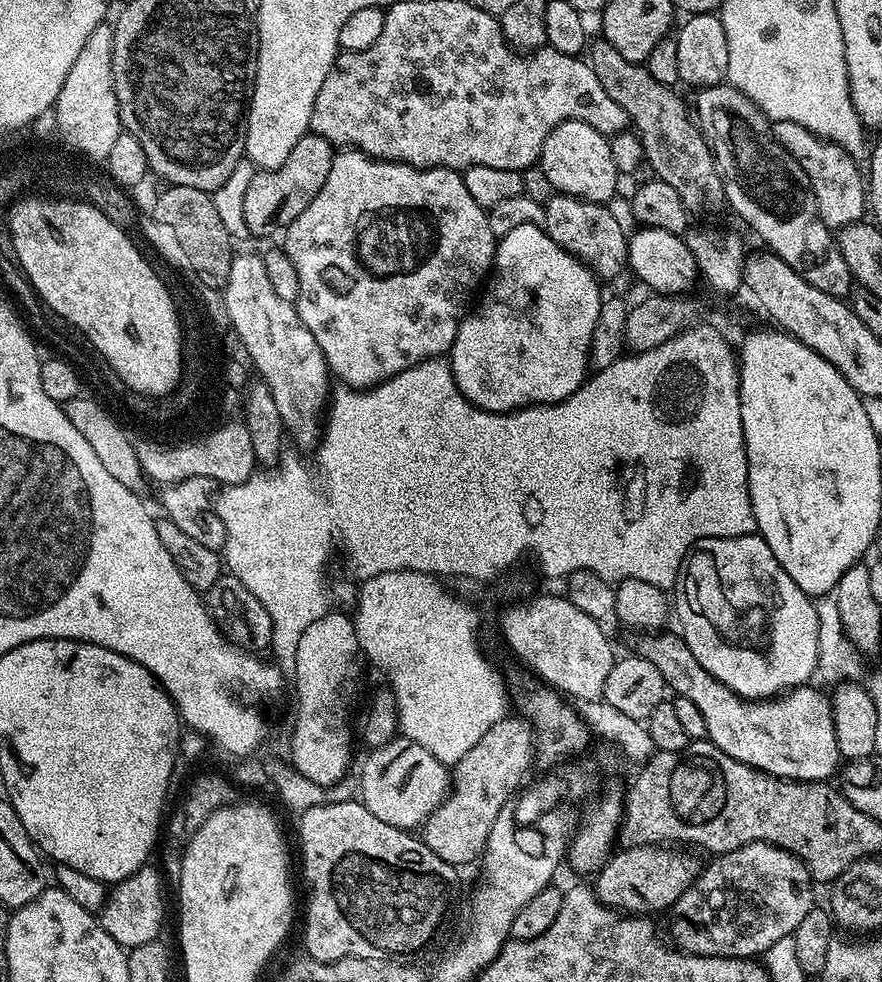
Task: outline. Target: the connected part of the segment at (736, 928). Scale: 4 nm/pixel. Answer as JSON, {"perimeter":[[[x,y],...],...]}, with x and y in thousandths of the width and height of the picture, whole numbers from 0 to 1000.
{"perimeter":[[[867,855],[822,868],[799,883],[787,899],[766,915],[764,929],[794,949],[776,949],[769,958],[777,969],[795,974],[857,976],[878,959],[897,953],[923,923],[923,897],[906,872]]]}

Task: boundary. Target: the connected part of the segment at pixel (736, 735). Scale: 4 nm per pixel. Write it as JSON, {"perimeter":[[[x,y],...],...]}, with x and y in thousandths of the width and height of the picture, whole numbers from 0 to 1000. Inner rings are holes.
{"perimeter":[[[737,646],[731,649],[734,651],[728,653],[726,656],[726,660],[723,660],[724,667],[732,669],[737,674],[741,674],[741,678],[746,678],[746,682],[751,686],[751,690],[753,691],[754,698],[756,698],[756,700],[761,702],[761,704],[763,701],[764,703],[763,706],[765,706],[766,709],[777,709],[778,711],[782,711],[782,715],[787,715],[787,719],[789,720],[789,722],[791,722],[793,726],[796,727],[796,732],[799,733],[800,735],[800,743],[803,744],[802,753],[806,754],[810,760],[814,760],[814,764],[819,764],[823,768],[828,768],[828,772],[832,772],[833,774],[836,774],[837,776],[841,776],[846,780],[850,780],[851,782],[858,782],[859,785],[862,786],[871,786],[875,790],[887,791],[889,794],[914,794],[917,796],[939,796],[944,793],[942,790],[946,789],[947,786],[949,789],[950,783],[954,781],[955,778],[955,771],[952,765],[950,764],[950,756],[948,755],[948,748],[946,747],[942,714],[940,713],[940,710],[938,708],[933,709],[933,707],[930,706],[927,702],[921,701],[922,699],[908,699],[906,701],[896,701],[893,702],[892,705],[885,705],[870,713],[863,713],[861,715],[845,713],[842,709],[832,707],[832,703],[828,703],[824,699],[822,699],[822,697],[820,697],[819,695],[814,695],[814,690],[810,690],[808,688],[806,688],[806,686],[804,686],[804,684],[802,684],[800,682],[796,682],[796,678],[791,674],[791,670],[787,670],[787,666],[782,666],[782,662],[776,657],[774,651],[772,651],[770,647],[766,646],[763,646],[763,648],[746,648],[746,647],[751,646],[744,646],[744,647]]]}

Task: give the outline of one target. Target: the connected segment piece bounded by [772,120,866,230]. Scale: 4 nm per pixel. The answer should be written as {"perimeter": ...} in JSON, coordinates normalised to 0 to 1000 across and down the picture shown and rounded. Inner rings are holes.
{"perimeter":[[[879,123],[875,126],[875,138],[883,145],[891,154],[902,162],[905,169],[916,179],[916,184],[921,190],[921,197],[927,210],[927,218],[939,229],[940,233],[951,234],[958,232],[961,228],[973,228],[982,220],[982,183],[975,180],[975,171],[972,164],[957,151],[949,147],[943,147],[940,143],[933,143],[930,138],[924,138],[914,128],[905,128],[905,124]]]}

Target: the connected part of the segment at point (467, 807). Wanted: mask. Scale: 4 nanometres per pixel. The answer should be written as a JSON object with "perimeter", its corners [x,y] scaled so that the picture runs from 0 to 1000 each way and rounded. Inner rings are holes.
{"perimeter":[[[573,729],[561,736],[542,754],[542,757],[534,761],[518,778],[514,779],[508,810],[484,831],[478,840],[481,860],[508,880],[525,882],[525,880],[536,879],[535,881],[539,881],[548,873],[551,853],[556,853],[556,841],[560,841],[560,837],[568,834],[569,828],[573,826],[574,815],[588,805],[590,796],[607,770],[607,744],[598,733],[590,729],[586,731]]]}

